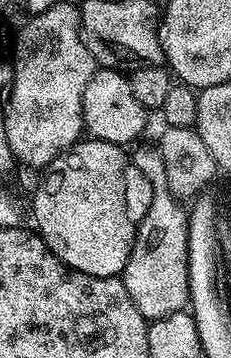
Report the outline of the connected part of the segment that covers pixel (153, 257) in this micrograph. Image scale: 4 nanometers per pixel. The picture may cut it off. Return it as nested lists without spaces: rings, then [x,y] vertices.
[[[160,148],[137,149],[131,153],[131,165],[141,172],[145,181],[153,184],[149,210],[136,222],[131,255],[125,264],[123,280],[131,303],[139,307],[146,319],[180,313],[190,304],[188,273],[189,214],[186,206],[170,193],[165,185],[167,171],[163,167]]]

